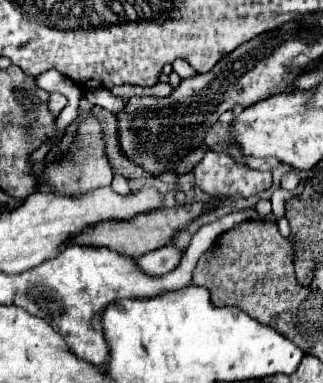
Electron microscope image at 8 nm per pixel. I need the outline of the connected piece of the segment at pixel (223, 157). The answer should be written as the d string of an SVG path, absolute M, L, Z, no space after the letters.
M206 150L204 158L192 166L194 182L212 198L248 198L272 186L270 172L250 170L228 154Z

